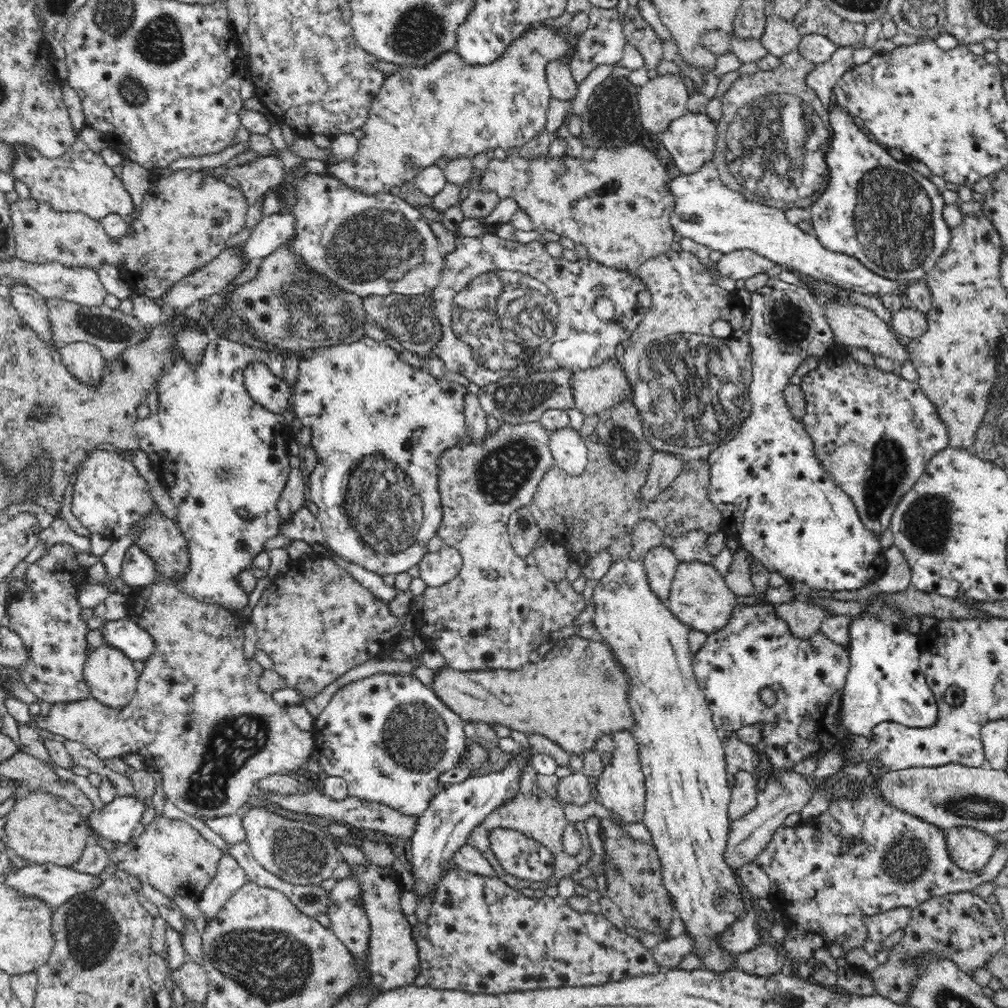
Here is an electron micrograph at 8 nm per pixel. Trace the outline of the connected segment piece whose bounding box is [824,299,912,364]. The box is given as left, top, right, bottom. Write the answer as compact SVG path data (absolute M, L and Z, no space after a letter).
M826 301L826 321L830 323L832 327L832 333L834 333L835 343L840 343L846 348L850 346L856 346L867 349L874 356L881 356L892 359L892 361L900 361L906 364L906 362L912 363L912 355L910 355L910 349L908 345L902 345L897 340L896 331L891 325L883 322L882 319L872 310L864 308L862 305L856 305L848 301Z

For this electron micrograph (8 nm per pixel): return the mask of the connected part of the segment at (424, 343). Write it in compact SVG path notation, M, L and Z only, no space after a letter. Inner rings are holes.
M368 294L362 297L370 321L380 326L390 338L396 339L404 349L419 357L429 358L442 335L441 325L421 298L403 294Z

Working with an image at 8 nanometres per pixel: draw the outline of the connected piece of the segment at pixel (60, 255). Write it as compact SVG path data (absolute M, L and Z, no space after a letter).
M190 169L174 171L167 177L155 178L148 192L144 194L141 210L134 215L128 232L120 238L109 238L102 223L83 212L54 210L51 204L35 198L20 199L10 205L11 219L16 239L16 254L27 263L44 264L56 262L68 268L88 267L96 272L103 264L118 270L134 272L137 283L133 289L137 294L148 295L154 300L163 297L177 282L183 281L195 270L212 262L224 249L230 236L238 234L246 224L247 198L238 188L228 185L216 177L203 176Z

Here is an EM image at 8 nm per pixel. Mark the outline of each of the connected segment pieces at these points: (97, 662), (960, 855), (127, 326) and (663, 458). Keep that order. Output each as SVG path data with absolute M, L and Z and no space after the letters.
M106 644L90 651L83 666L83 675L90 696L108 710L120 710L127 707L134 698L137 689L138 672L134 669L132 661L122 651Z
M960 827L948 829L945 834L951 859L967 872L985 868L996 850L993 838L980 830Z
M46 298L46 305L48 305L51 334L56 344L88 342L99 348L106 361L118 357L123 351L126 351L126 348L139 344L149 334L150 328L141 324L133 314L123 314L120 308L113 309L104 304L97 307L87 307L57 298Z
M657 451L652 456L650 474L641 486L639 496L643 500L652 501L671 482L678 478L684 466L684 459L672 452Z

